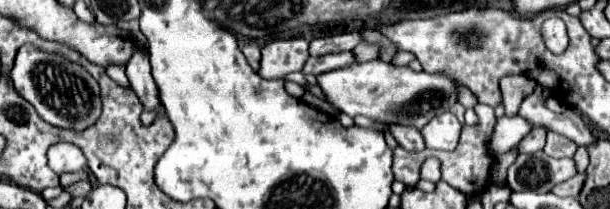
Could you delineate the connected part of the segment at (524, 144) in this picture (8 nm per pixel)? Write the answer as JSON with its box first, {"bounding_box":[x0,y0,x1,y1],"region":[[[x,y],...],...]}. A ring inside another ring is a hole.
{"bounding_box":[518,128,547,154],"region":[[[539,128],[539,136],[526,136],[518,144],[519,153],[533,154],[543,150],[546,143],[547,132],[543,128]]]}

